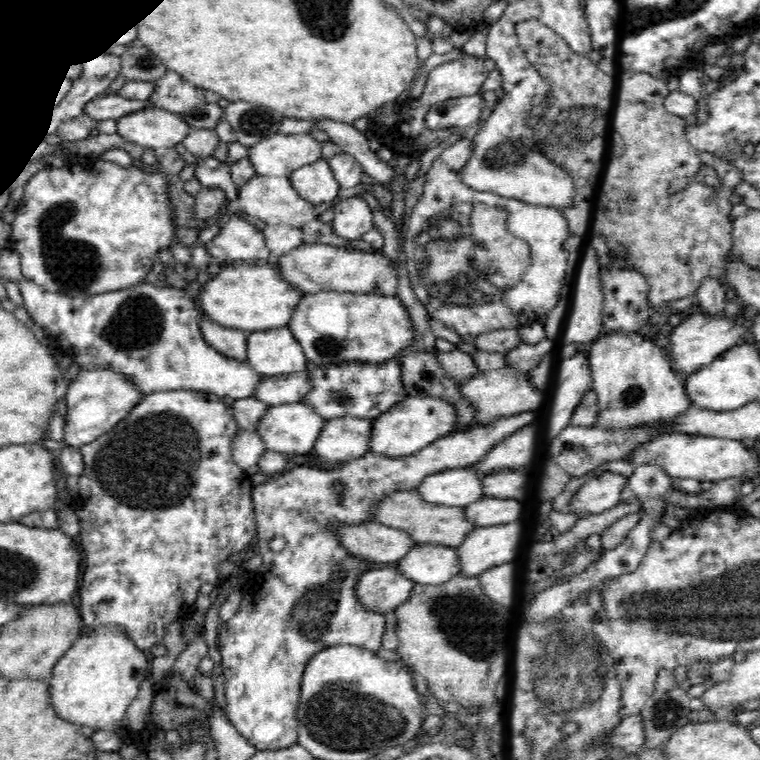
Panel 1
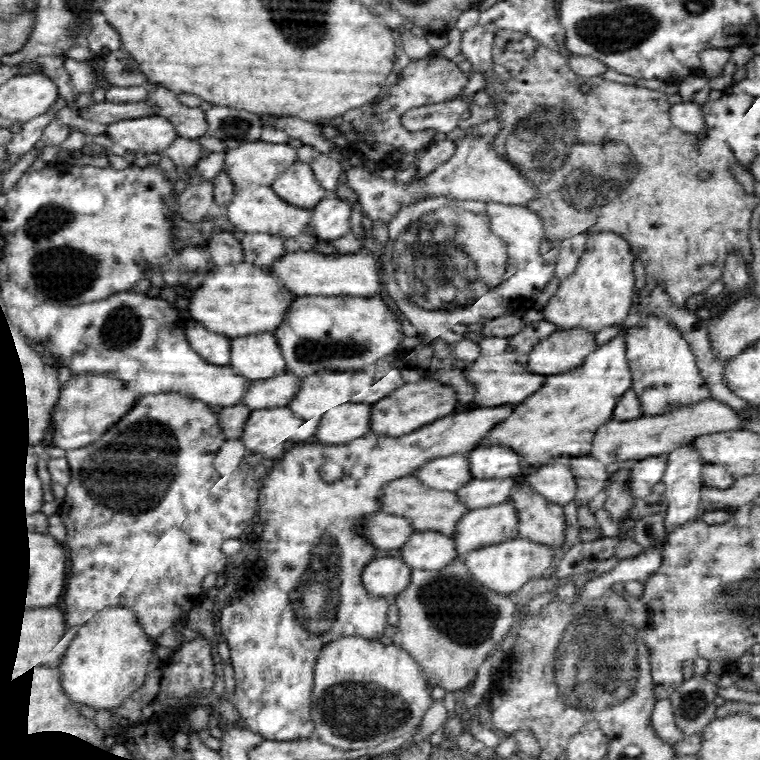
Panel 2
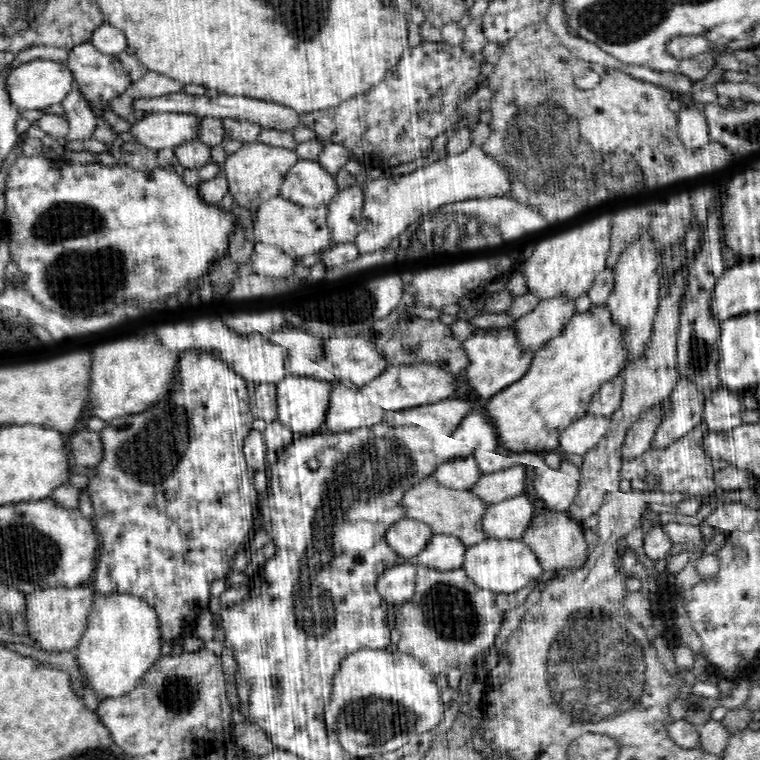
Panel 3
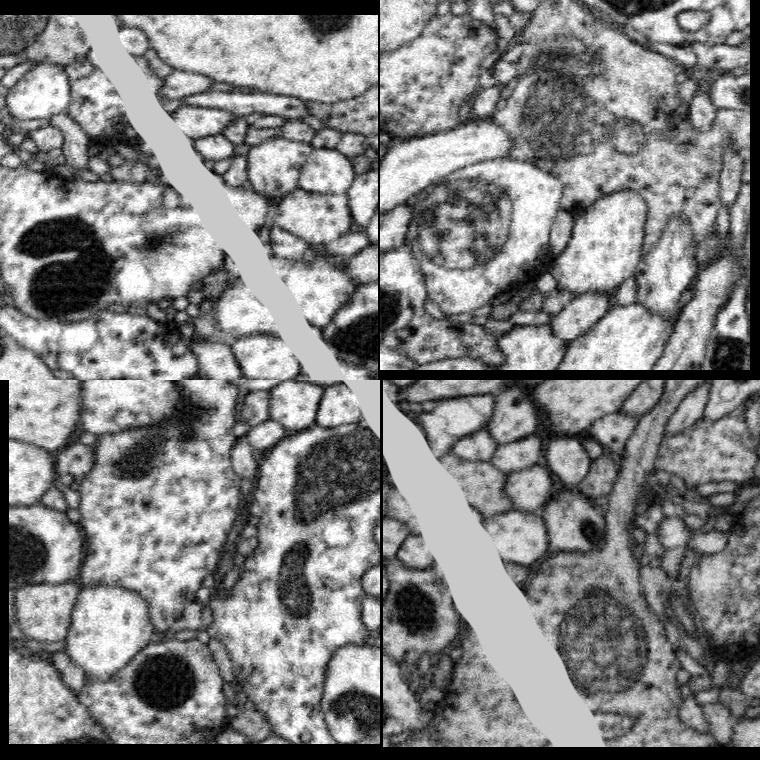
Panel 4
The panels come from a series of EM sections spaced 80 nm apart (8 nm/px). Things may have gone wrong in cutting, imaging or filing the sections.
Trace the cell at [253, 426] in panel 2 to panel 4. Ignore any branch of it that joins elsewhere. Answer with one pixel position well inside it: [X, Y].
[293, 404]

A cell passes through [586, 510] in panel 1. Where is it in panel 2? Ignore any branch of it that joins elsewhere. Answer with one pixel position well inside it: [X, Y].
[649, 472]

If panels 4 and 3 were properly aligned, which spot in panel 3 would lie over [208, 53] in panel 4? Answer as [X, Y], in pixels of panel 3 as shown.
[189, 53]

